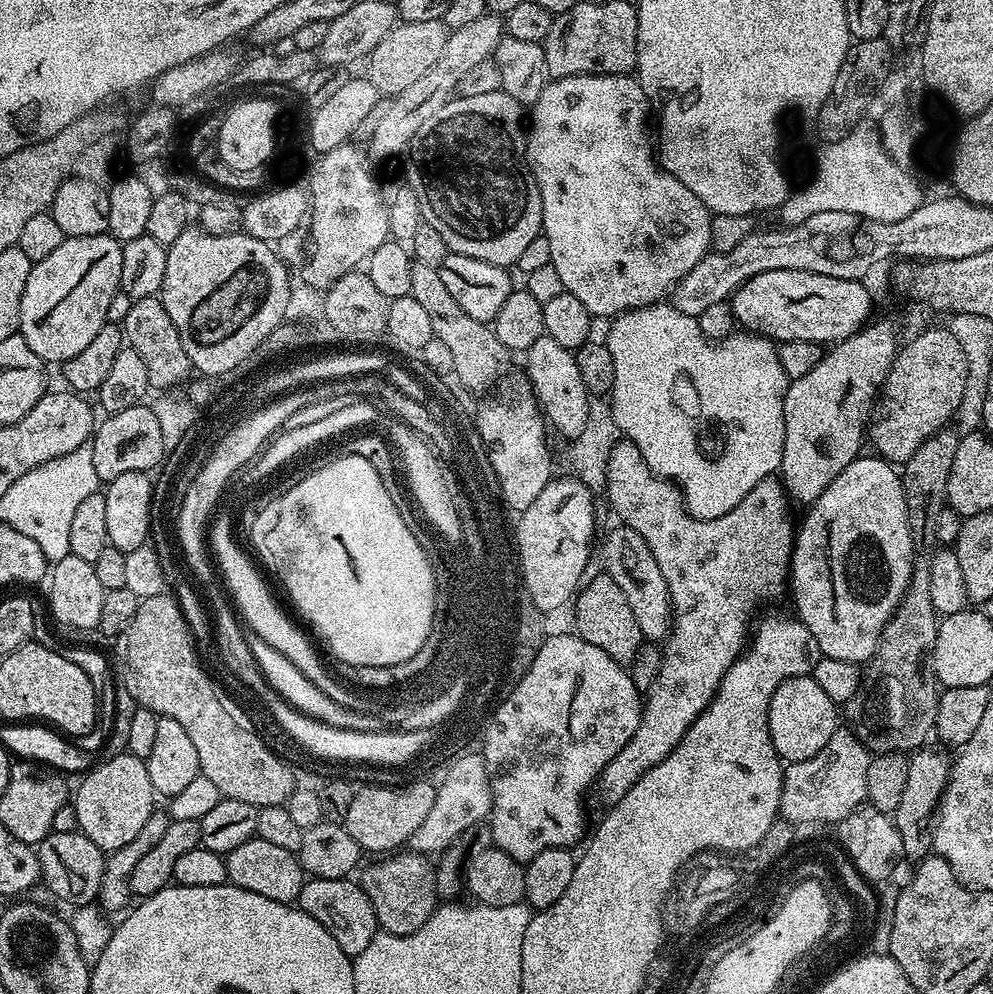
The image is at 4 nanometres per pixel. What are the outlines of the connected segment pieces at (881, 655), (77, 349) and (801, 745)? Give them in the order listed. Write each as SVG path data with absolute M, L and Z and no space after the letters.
M927 559L915 561L912 580L895 614L884 627L876 653L863 669L858 690L842 708L843 719L845 716L849 720L850 731L872 754L911 753L927 741L924 739L928 735L933 735L936 727L938 685L930 678L929 660L936 641L938 614L930 602L928 566Z
M105 234L103 236L69 236L65 238L62 246L57 246L46 258L42 258L33 263L32 269L30 270L30 278L26 278L26 290L22 290L22 310L20 311L20 330L18 335L24 339L26 346L30 346L30 350L34 350L34 354L38 354L38 358L42 358L49 365L63 365L65 360L74 358L74 354L79 354L92 341L94 334L98 334L98 330L102 330L102 326L109 323L107 311L110 300L114 298L116 292L120 291L121 274L122 244L121 241L114 239L111 234Z
M809 674L807 676L795 676L784 680L774 690L770 698L770 710L768 711L768 729L770 738L774 742L774 750L780 756L781 761L791 762L814 758L826 742L830 742L830 734L834 734L838 727L838 705L830 698L826 698L822 686Z

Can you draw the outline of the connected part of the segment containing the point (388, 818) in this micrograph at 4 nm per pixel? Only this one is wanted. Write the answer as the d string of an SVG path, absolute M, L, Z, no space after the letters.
M374 784L374 790L367 786L360 786L353 791L350 811L347 812L343 826L358 842L358 846L365 853L392 854L403 849L408 839L418 830L418 794L422 790L406 790L403 786L385 786L378 790L378 784Z

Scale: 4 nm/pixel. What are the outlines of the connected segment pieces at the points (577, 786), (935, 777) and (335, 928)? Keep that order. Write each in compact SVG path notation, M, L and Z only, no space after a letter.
M549 635L534 662L530 662L530 670L520 679L519 692L504 705L496 722L489 724L484 734L484 765L492 791L491 843L510 858L527 862L547 848L572 848L585 839L584 795L590 792L602 770L606 770L610 758L638 730L642 692L636 689L628 671L625 665L610 658L606 650L590 646L578 635Z
M921 747L911 753L908 761L908 773L906 774L906 786L902 789L902 802L898 802L894 813L896 829L902 838L902 850L907 859L919 862L932 852L932 833L930 825L933 823L936 808L940 805L940 799L944 788L948 784L950 771L950 756L947 756L939 747Z
M352 878L305 879L300 891L298 907L306 914L310 914L314 922L322 922L322 926L330 930L334 942L338 942L344 953L353 958L362 954L366 946L370 946L370 938L374 938L378 931L374 906L370 906L370 898L366 898L359 883Z

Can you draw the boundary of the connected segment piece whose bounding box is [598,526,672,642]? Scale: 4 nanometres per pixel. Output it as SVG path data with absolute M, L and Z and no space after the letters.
M615 526L604 536L604 545L599 545L598 556L604 559L603 571L614 582L618 582L634 619L638 621L638 630L642 630L645 641L667 641L672 631L672 599L666 586L666 578L662 578L662 570L658 570L658 561L650 554L650 546L646 546L646 538L638 534L638 530L630 530L623 526Z

